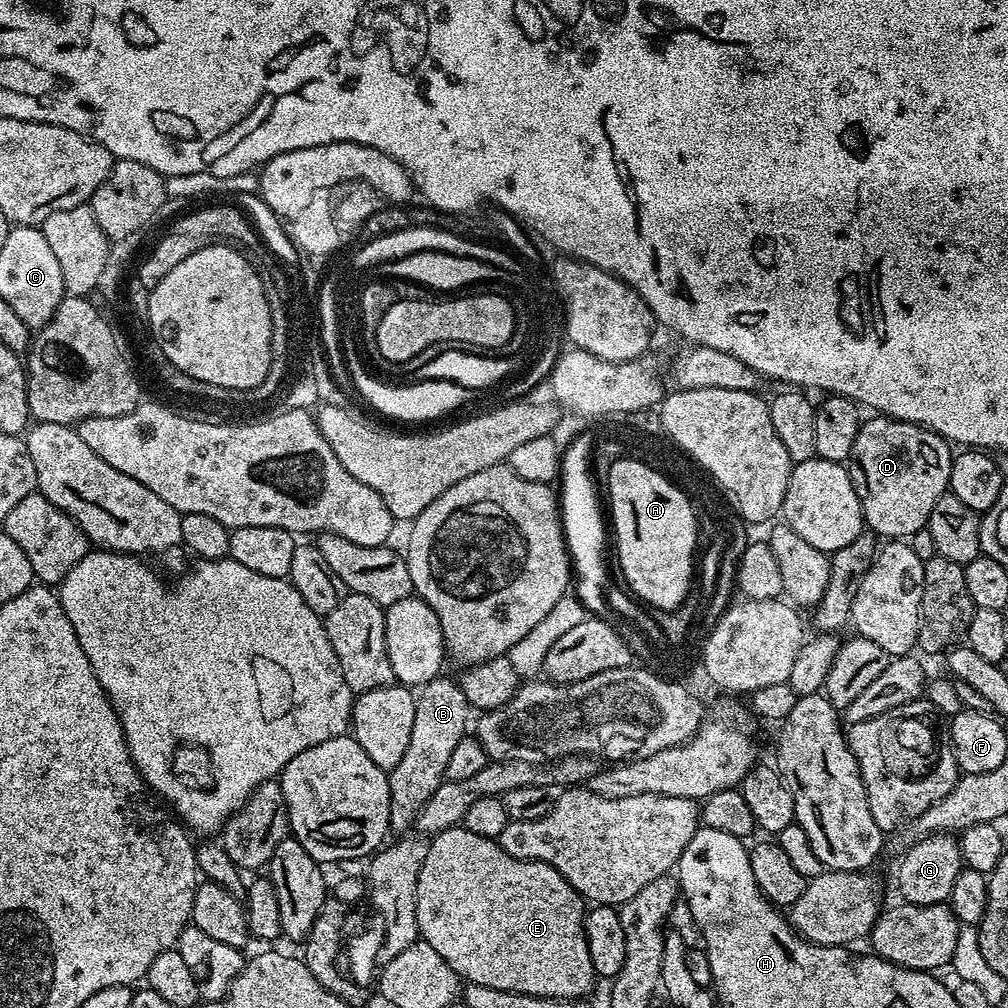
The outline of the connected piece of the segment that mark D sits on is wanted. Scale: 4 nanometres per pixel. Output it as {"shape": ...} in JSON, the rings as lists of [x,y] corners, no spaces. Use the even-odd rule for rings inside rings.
{"shape":[[[879,414],[871,418],[861,423],[846,467],[860,499],[867,531],[900,542],[928,527],[930,510],[949,491],[954,452],[948,441],[928,428]]]}

